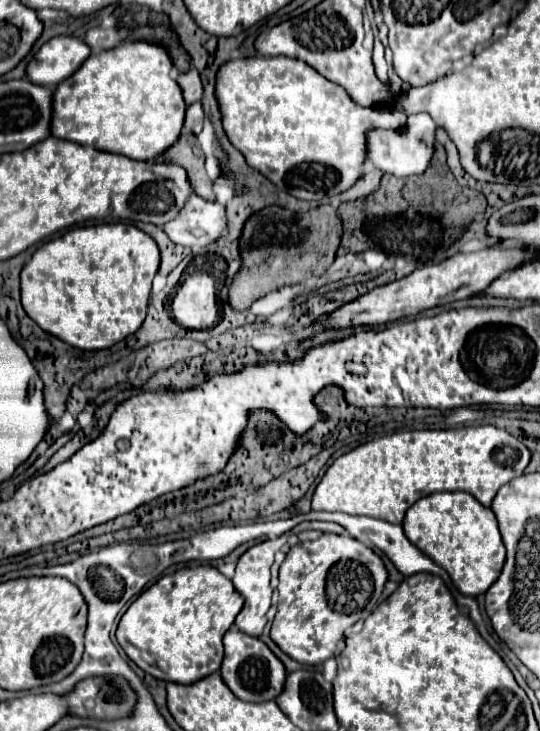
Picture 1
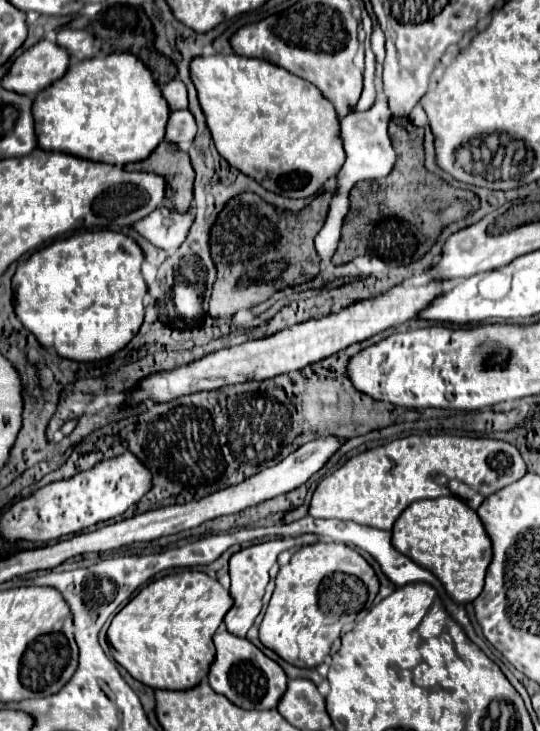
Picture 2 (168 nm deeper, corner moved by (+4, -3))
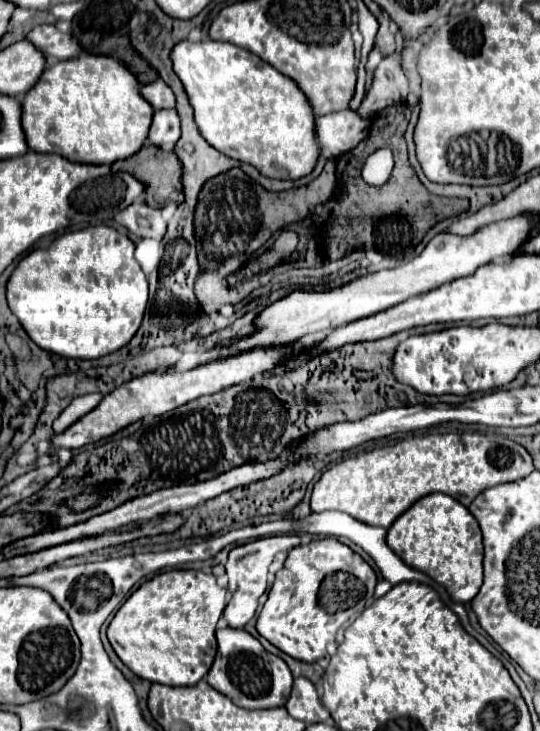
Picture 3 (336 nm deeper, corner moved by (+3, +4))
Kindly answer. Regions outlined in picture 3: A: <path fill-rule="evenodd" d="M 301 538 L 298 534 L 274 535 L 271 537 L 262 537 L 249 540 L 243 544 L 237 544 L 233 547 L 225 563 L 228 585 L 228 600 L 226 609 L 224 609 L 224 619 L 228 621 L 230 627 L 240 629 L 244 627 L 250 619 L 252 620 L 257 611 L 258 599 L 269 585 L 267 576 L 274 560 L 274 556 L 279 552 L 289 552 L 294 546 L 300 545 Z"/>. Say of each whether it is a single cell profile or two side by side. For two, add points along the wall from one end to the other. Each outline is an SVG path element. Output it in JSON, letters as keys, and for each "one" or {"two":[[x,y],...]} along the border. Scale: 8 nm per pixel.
{"A":"one"}

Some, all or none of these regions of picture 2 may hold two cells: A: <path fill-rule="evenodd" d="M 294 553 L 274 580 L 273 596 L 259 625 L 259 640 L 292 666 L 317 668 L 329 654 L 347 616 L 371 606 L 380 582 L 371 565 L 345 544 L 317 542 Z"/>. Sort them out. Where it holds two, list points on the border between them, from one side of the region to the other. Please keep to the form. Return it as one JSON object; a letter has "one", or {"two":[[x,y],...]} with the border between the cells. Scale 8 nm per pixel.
{"A":"one"}

